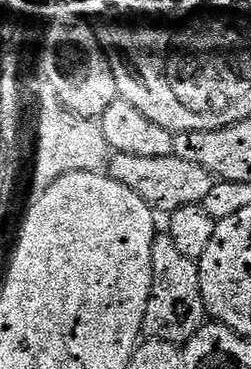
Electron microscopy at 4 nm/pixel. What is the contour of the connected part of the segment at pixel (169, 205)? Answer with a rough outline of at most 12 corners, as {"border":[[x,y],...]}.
{"border":[[120,155],[118,177],[153,212],[203,205],[218,181],[177,155]]}

